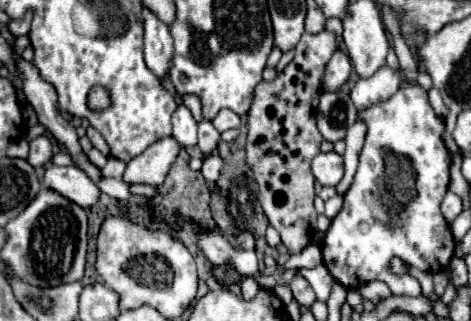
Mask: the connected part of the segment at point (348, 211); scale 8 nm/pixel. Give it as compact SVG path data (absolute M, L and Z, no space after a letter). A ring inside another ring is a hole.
M410 84L408 88L398 88L398 92L396 92L388 102L380 102L380 104L376 104L376 106L364 110L360 116L362 116L362 118L366 120L366 124L368 124L366 142L364 142L364 148L362 148L362 154L360 154L360 166L358 166L358 172L356 172L356 176L354 176L354 182L352 182L352 186L348 188L348 192L344 194L344 206L342 206L342 210L338 212L338 216L332 220L332 226L328 228L328 232L324 234L324 244L322 244L324 264L326 264L326 268L330 270L330 274L332 274L338 282L342 282L344 286L348 286L348 288L360 288L360 286L366 284L366 282L382 280L382 282L386 282L386 284L390 286L392 294L396 294L396 296L422 296L420 282L418 282L416 278L412 278L412 276L392 276L392 274L388 272L388 262L390 262L392 256L400 256L402 260L406 260L410 266L414 266L414 268L418 268L418 270L438 272L438 270L444 270L444 268L450 264L452 256L454 256L454 236L452 236L452 232L450 232L448 222L444 220L444 216L442 216L442 212L440 212L440 202L442 202L442 198L444 198L444 194L446 194L446 186L448 186L448 180L450 180L450 172L448 172L448 168L450 168L450 154L448 154L448 150L446 150L444 142L442 142L444 120L438 118L438 116L432 112L432 106L430 106L430 102L428 102L428 94L426 94L426 90L420 88L418 84ZM388 154L404 156L412 166L408 166L408 162L400 162L400 158L388 158L388 174L386 174L386 156L388 156ZM412 176L414 176L414 196L408 198L408 194L412 194ZM380 178L386 178L386 180L388 180L390 192L392 192L394 198L396 198L394 204L390 204L390 206L392 206L392 210L398 210L398 212L390 212L390 210L388 210L388 208L390 208L390 206L388 206L388 190L384 190L384 182L380 182ZM404 198L408 198L408 202L406 202L406 204L400 204L400 202L404 202ZM398 204L400 204L400 208L398 208Z

